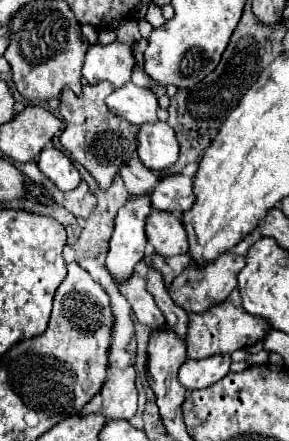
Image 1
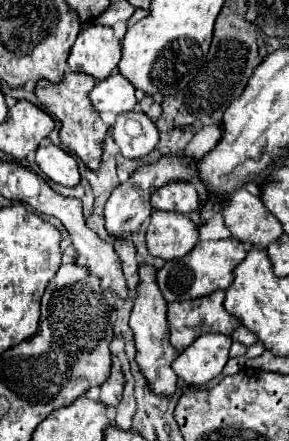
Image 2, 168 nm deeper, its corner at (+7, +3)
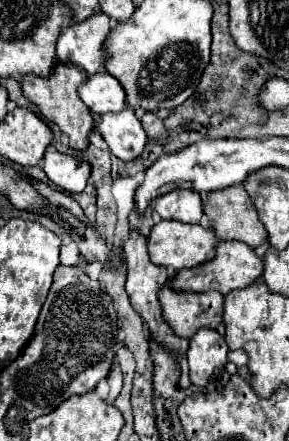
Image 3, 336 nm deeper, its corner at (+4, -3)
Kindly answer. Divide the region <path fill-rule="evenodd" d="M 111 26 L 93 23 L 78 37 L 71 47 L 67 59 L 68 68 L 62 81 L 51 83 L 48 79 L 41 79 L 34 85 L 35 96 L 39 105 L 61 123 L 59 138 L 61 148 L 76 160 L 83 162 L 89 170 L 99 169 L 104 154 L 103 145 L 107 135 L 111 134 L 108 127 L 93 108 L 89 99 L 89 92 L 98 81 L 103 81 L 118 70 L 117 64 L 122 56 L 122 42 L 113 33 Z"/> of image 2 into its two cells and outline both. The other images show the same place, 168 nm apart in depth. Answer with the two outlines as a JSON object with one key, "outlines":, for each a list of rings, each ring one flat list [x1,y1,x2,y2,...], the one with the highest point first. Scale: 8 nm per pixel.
{"outlines":[[[93,23,84,31,80,31,67,59,67,71,85,73,85,75,95,77,98,81,103,81,116,72,118,70,117,64,122,56,122,42,113,32,111,26,96,23]],[[66,72,62,81,51,83,48,79,41,79,34,85,35,96,38,98,39,105,56,118,61,123,59,138,61,148,76,160,83,162,89,170,99,169,102,156,104,154,103,145,107,135,111,134,108,127,93,108,89,99,89,92,92,92,98,79,85,75,85,73]]]}

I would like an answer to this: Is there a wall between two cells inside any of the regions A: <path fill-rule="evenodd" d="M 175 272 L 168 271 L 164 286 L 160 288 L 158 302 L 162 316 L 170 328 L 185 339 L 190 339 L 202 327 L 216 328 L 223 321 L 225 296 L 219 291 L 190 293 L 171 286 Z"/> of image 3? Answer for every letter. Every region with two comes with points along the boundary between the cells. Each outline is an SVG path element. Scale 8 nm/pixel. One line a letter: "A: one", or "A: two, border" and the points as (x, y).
A: one

